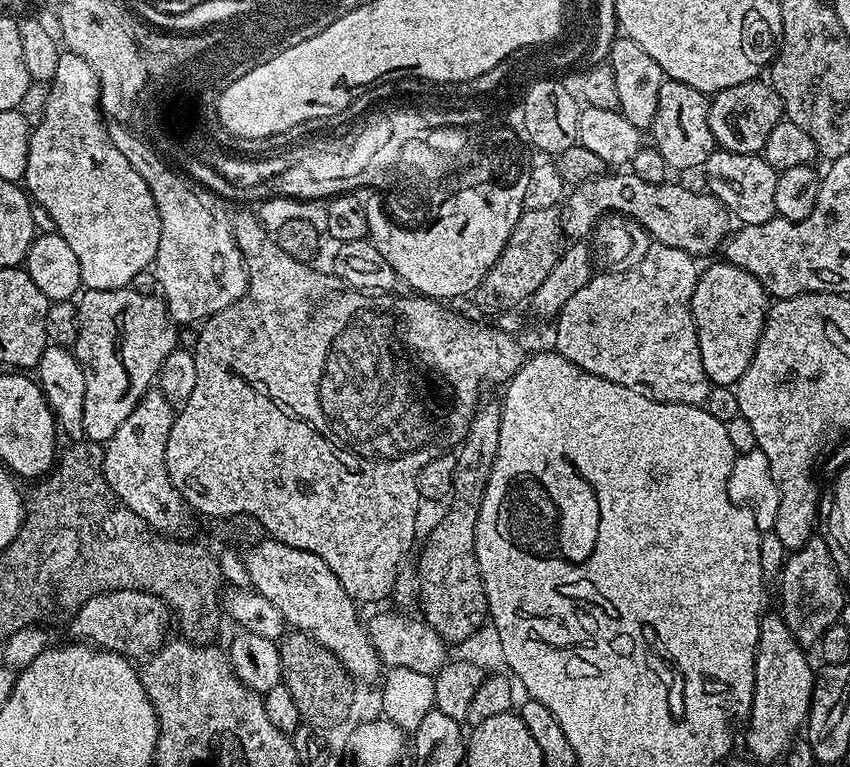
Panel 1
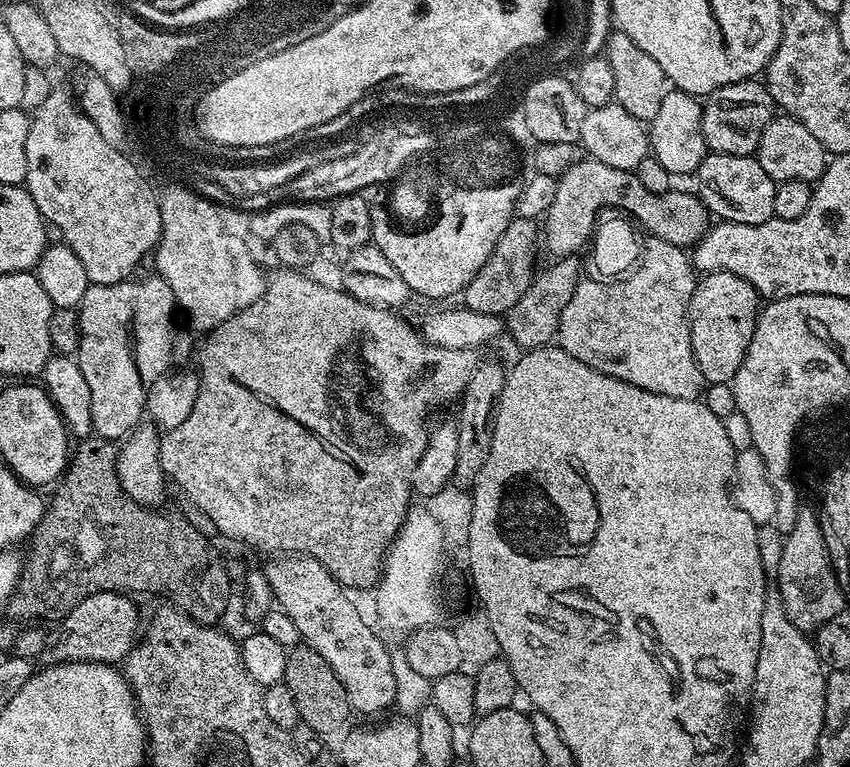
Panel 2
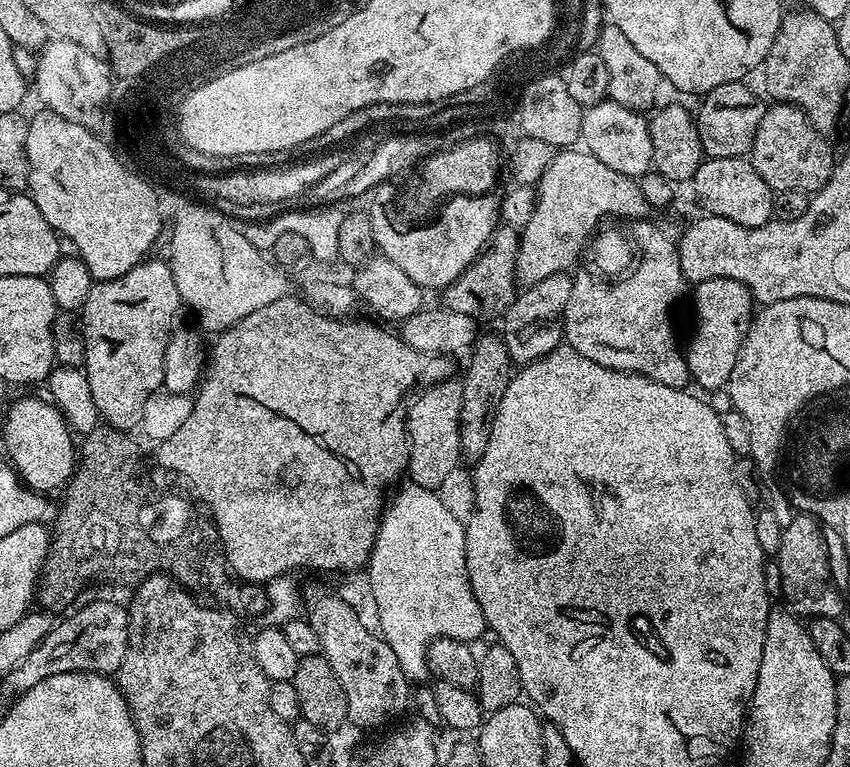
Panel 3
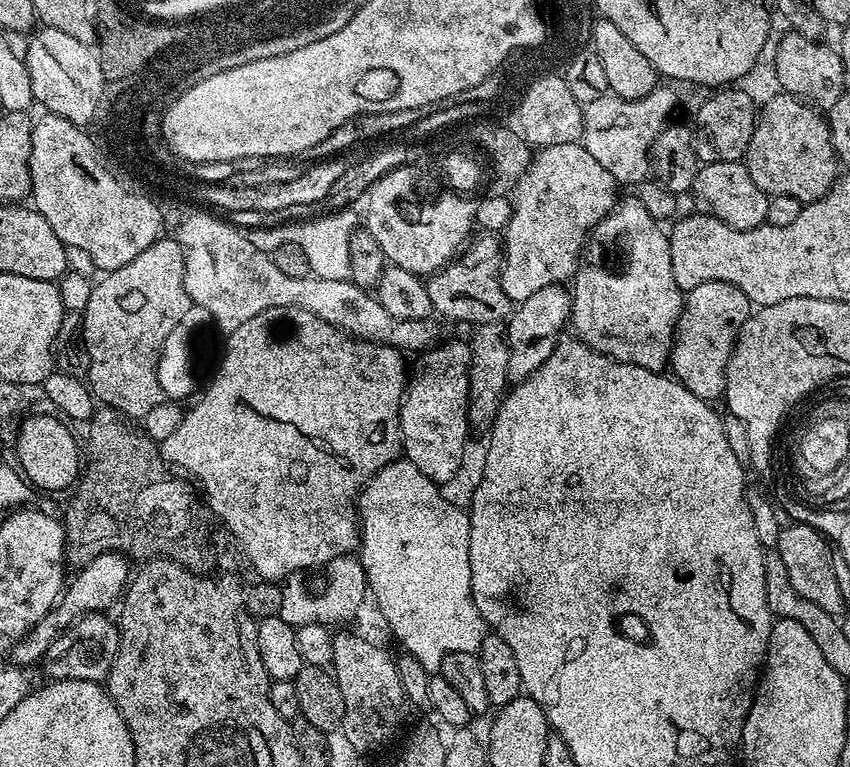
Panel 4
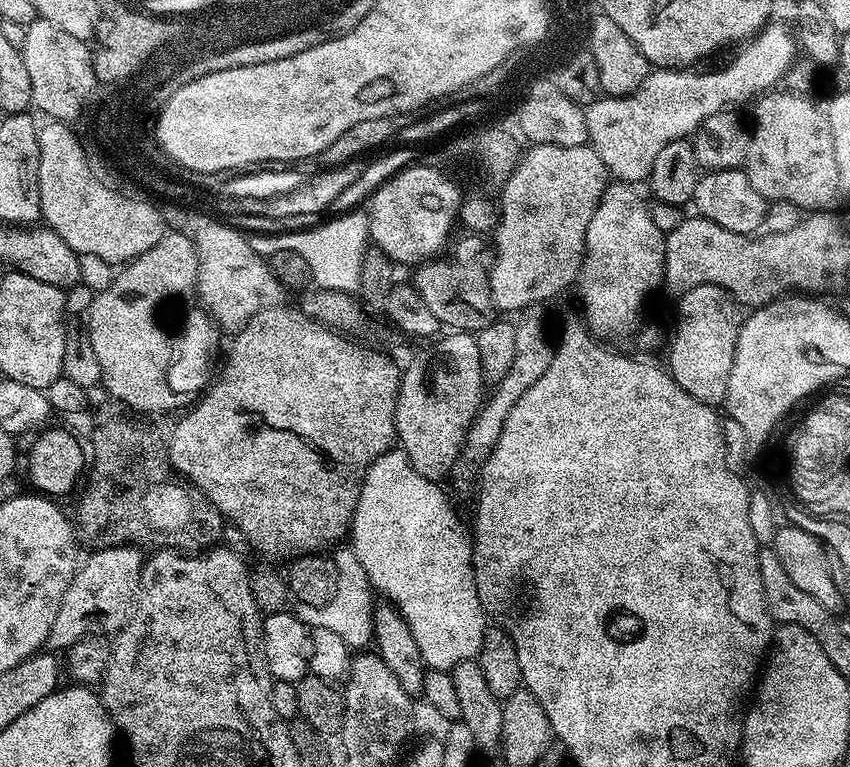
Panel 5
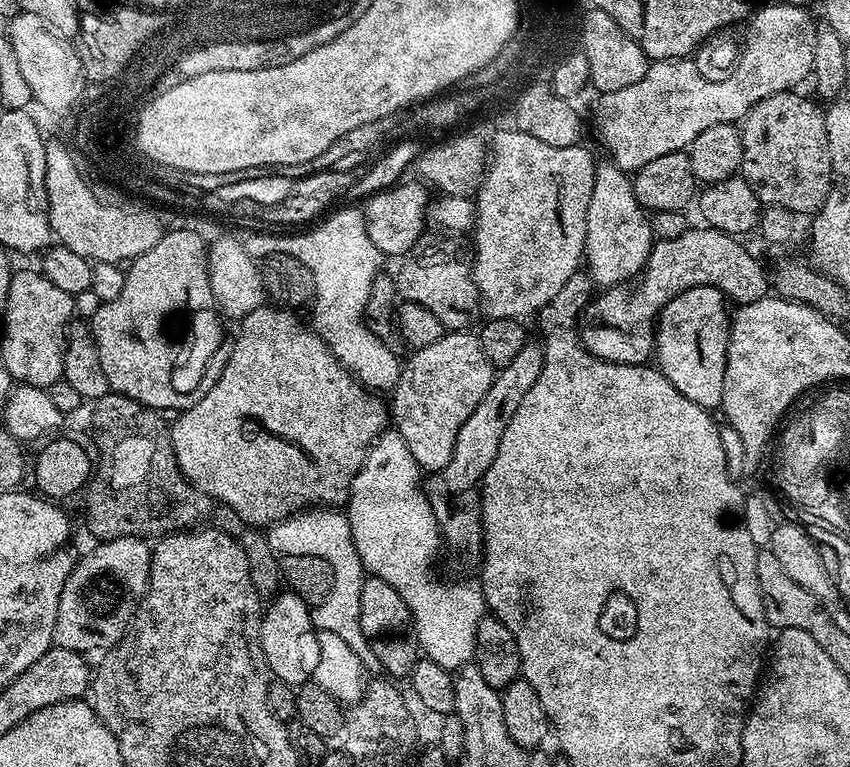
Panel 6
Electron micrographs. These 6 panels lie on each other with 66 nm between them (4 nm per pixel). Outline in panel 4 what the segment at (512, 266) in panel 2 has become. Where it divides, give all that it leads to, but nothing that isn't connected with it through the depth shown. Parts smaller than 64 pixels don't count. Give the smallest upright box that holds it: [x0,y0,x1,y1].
[427,231,513,326]

